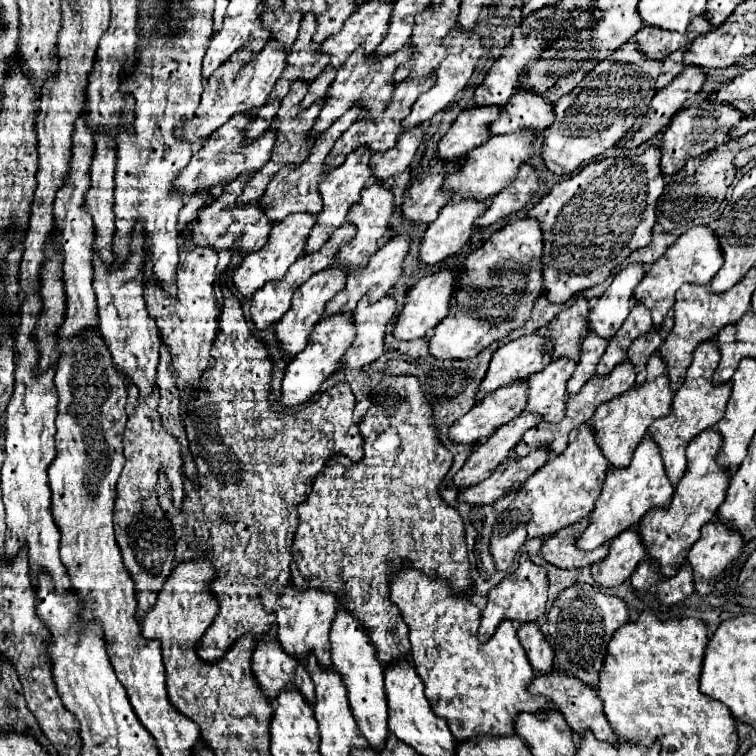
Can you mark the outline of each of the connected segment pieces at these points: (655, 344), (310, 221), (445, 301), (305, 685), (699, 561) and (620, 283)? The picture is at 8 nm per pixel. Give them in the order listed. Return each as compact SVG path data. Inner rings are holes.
M650 330L650 332L646 332L646 336L638 336L638 340L634 340L632 346L628 348L628 360L636 368L636 386L646 380L646 362L662 344L662 340L658 340L658 336L660 334L656 330Z
M290 214L286 220L274 224L266 246L262 246L258 252L250 252L246 254L246 258L242 260L242 264L238 266L238 270L234 270L234 278L232 282L236 284L236 288L244 294L244 296L252 296L256 290L260 290L266 282L270 280L280 280L286 270L296 262L296 258L300 258L304 254L304 246L308 240L308 234L312 230L312 226L316 224L318 214Z
M442 268L436 274L424 276L420 278L408 292L406 304L402 308L402 312L398 314L396 320L396 328L394 328L394 336L400 340L414 340L414 338L422 338L426 336L436 324L440 324L444 320L444 316L450 310L450 300L456 288L456 276L460 276L458 268Z
M274 632L256 640L252 672L268 698L276 698L282 686L292 682L308 702L314 702L314 682L306 672L306 664L288 652L282 652L282 644L278 644L278 636Z
M714 520L702 528L702 536L688 552L688 562L694 570L694 584L698 578L716 578L730 562L738 560L744 546L744 538L738 530L728 528L720 520Z
M632 262L624 266L608 286L608 290L596 300L594 308L590 310L588 324L598 336L610 340L630 314L630 300L632 292L638 282L644 278L644 264Z

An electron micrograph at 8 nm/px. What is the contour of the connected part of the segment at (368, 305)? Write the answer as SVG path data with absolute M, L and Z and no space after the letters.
M384 296L378 302L372 302L366 298L358 302L358 306L354 308L356 340L344 354L342 366L362 368L382 356L386 326L394 318L396 306L398 304L392 296Z

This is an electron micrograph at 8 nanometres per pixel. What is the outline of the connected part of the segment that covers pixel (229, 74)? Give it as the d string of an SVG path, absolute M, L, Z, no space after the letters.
M268 40L268 44L258 54L254 54L248 48L235 52L208 78L194 118L188 124L184 124L182 128L178 128L178 136L186 138L190 144L196 144L198 140L206 140L214 130L218 130L222 124L226 124L234 114L248 114L248 112L254 112L260 106L264 106L276 80L280 78L282 70L286 68L288 54L290 52L278 40Z

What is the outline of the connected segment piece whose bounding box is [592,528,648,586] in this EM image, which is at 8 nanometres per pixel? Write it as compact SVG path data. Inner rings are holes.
M628 528L612 540L610 554L592 566L592 576L600 586L618 586L632 576L646 556L642 536L636 528Z

